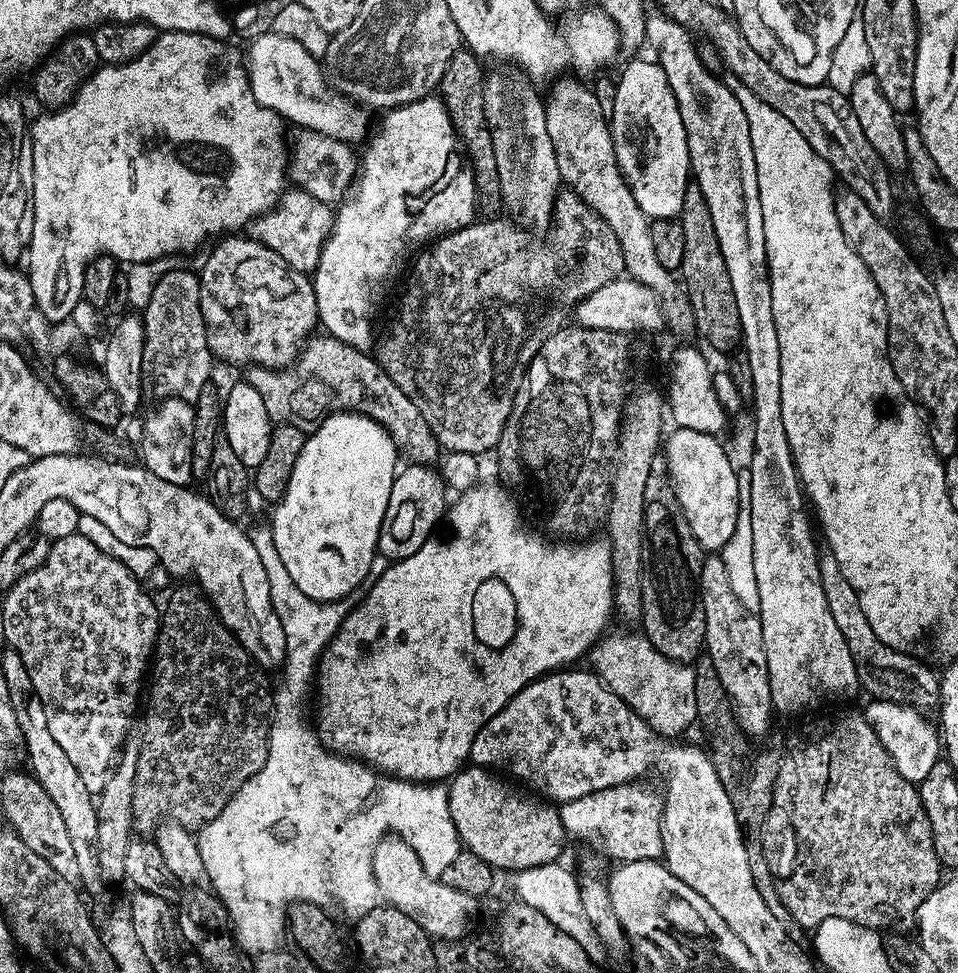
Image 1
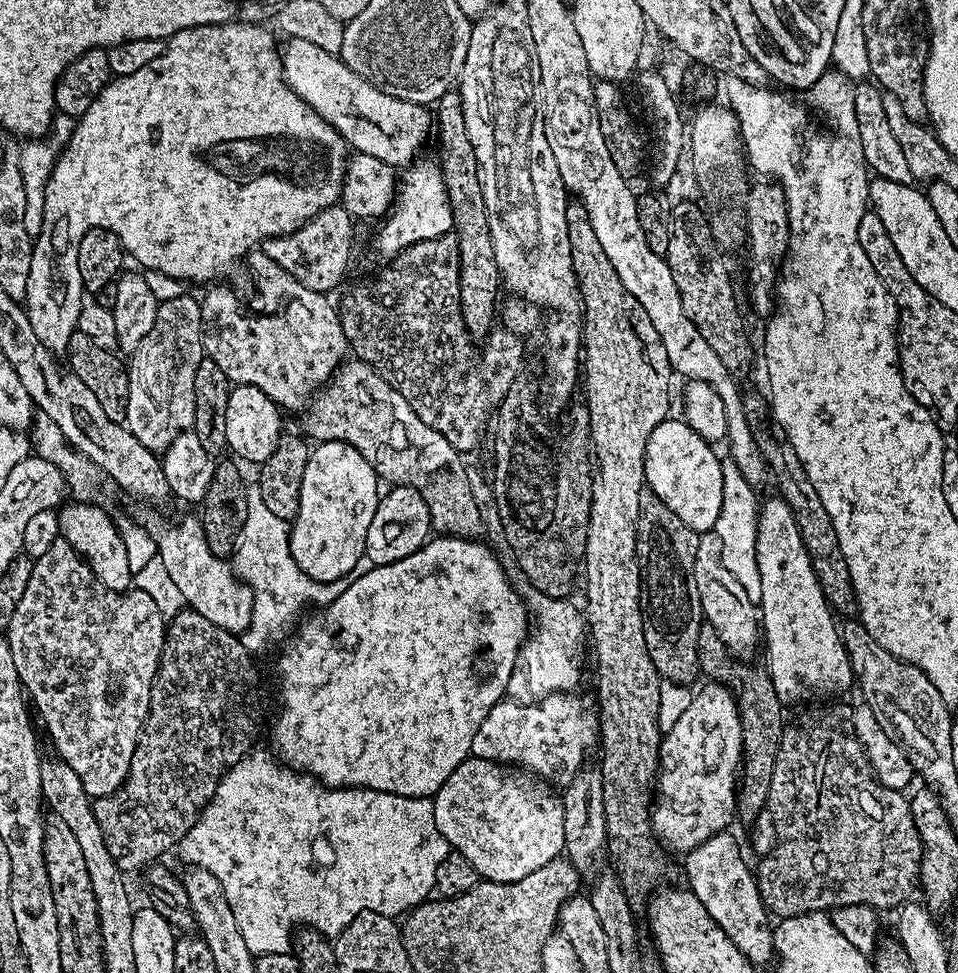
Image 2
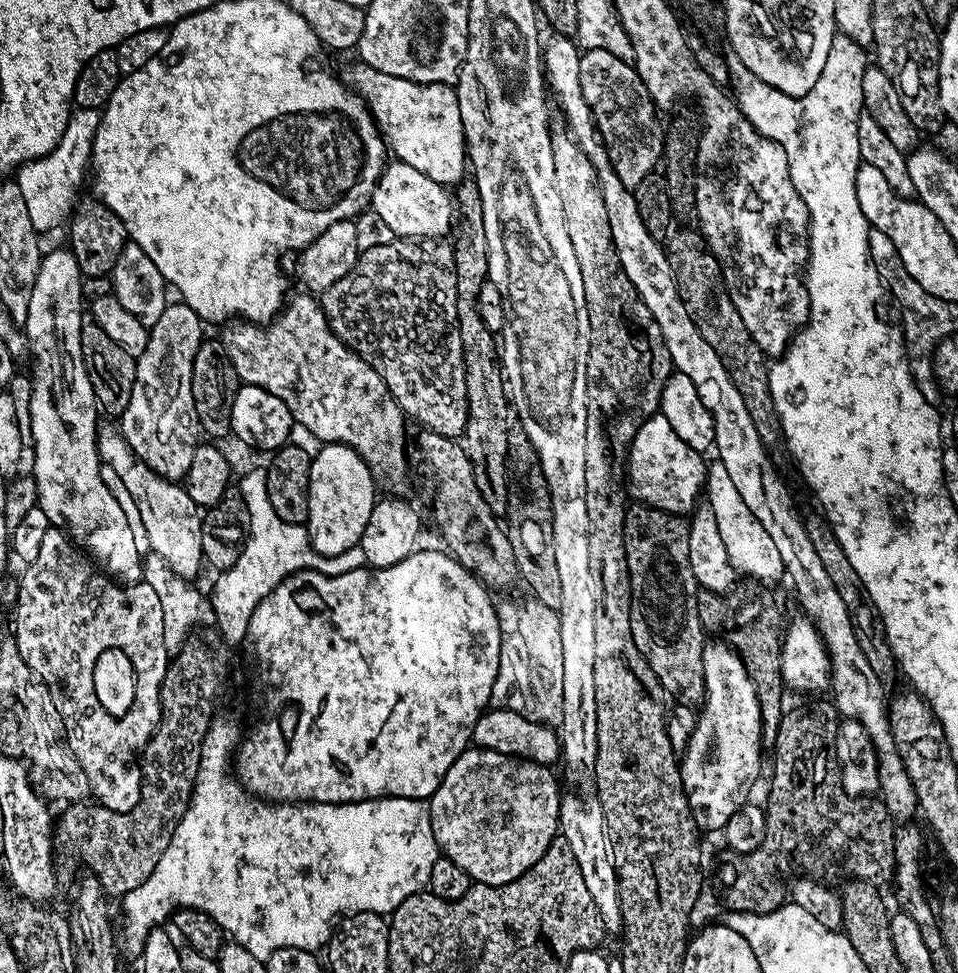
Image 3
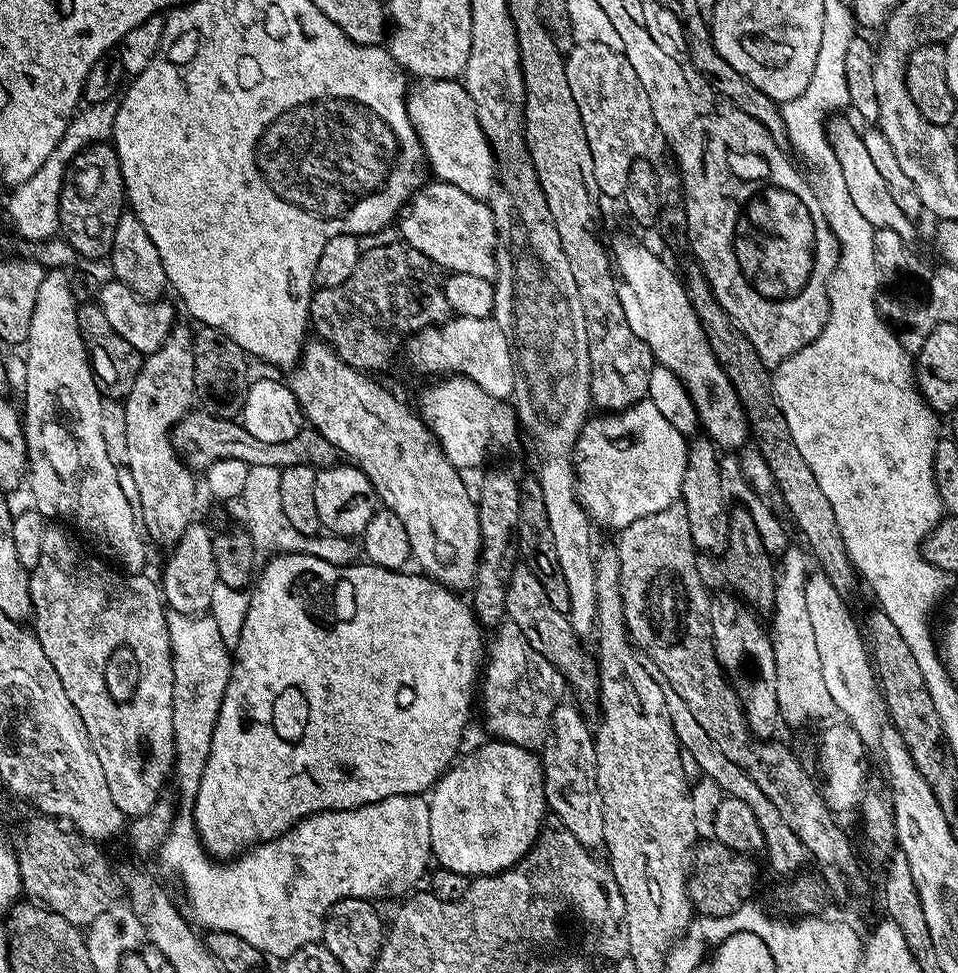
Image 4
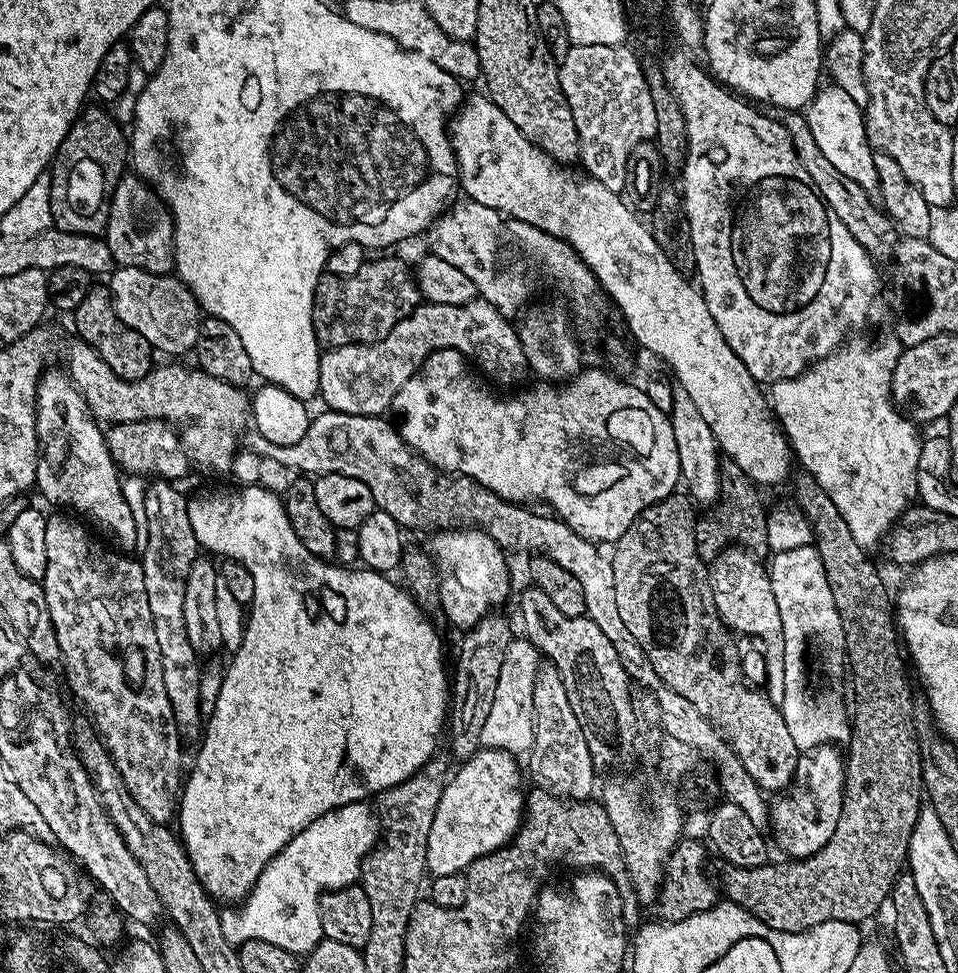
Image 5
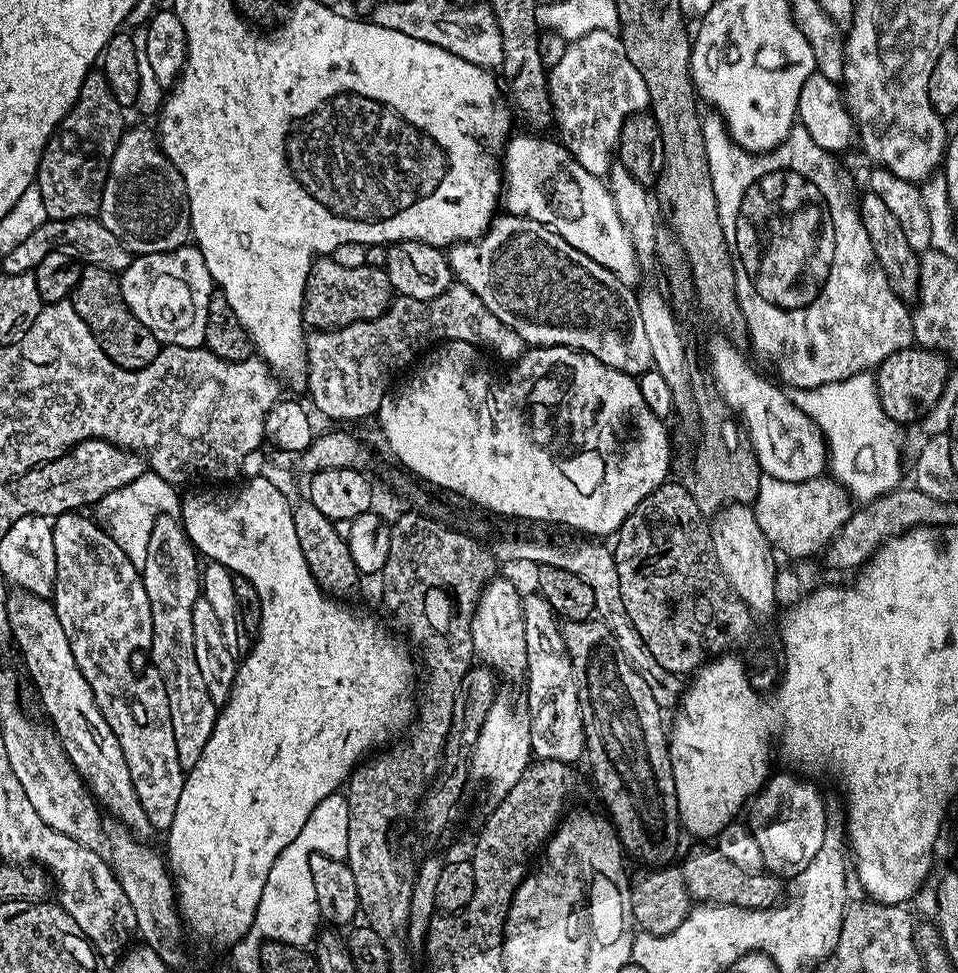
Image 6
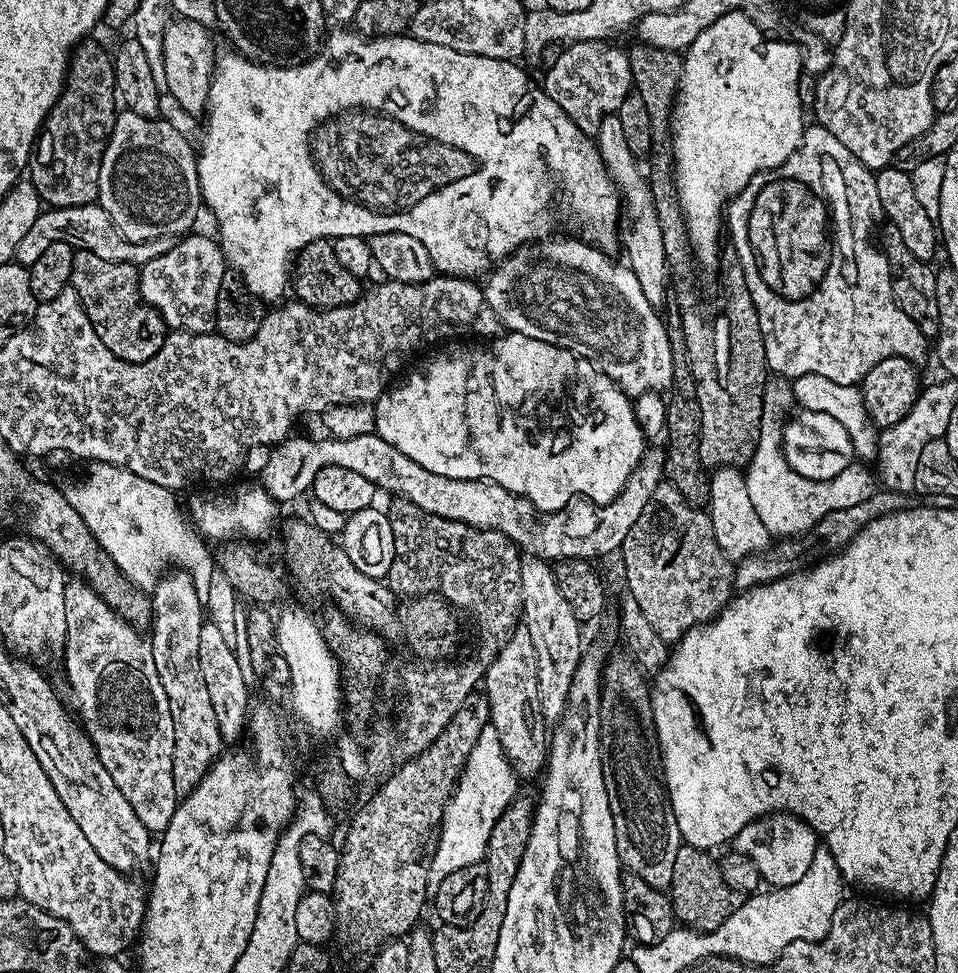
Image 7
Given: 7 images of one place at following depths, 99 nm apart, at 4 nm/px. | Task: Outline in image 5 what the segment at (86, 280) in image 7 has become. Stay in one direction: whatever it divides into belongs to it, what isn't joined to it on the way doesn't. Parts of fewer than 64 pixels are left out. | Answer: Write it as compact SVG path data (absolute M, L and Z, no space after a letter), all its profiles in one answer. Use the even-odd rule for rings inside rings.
M93 286L86 294L86 298L82 298L82 306L76 308L74 319L76 319L76 332L80 335L77 337L83 343L89 344L111 370L114 370L118 378L136 381L152 371L154 349L142 334L138 334L119 320L112 306L112 295L107 287Z

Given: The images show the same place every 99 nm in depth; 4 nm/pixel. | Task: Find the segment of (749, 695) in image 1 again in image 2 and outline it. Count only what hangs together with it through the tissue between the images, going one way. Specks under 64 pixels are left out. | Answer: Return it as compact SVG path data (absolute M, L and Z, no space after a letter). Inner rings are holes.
M715 531L706 532L700 536L698 550L694 554L694 586L698 586L698 598L703 619L710 626L714 626L718 638L722 638L728 653L737 661L751 661L748 659L751 658L752 651L758 648L762 640L762 620L758 615L757 605L750 602L746 596L746 590L742 590L742 586L735 580L734 574L730 574L726 570L725 563L722 562L722 541L720 537L716 536Z

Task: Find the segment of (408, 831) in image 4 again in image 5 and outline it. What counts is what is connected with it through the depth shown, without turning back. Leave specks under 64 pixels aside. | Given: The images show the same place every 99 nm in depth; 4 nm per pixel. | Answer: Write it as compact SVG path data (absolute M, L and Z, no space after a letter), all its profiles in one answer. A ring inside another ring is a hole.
M357 802L322 814L310 826L301 830L294 839L268 863L252 891L239 905L240 912L220 912L222 934L233 942L262 939L295 954L307 954L320 944L324 931L320 921L320 896L334 888L348 888L360 878L360 867L368 853L381 839L379 819L367 803Z

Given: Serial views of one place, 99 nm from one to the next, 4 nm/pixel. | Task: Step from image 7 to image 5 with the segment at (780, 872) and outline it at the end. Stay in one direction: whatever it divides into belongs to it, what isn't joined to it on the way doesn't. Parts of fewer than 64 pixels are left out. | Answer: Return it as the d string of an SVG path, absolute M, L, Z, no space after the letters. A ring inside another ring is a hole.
M821 743L809 756L808 753L801 755L796 761L792 783L783 794L775 797L776 805L774 802L770 808L770 836L772 832L771 839L774 844L776 839L785 857L804 860L812 856L822 850L822 846L830 842L830 834L838 830L844 797L845 763L841 749L831 743Z

